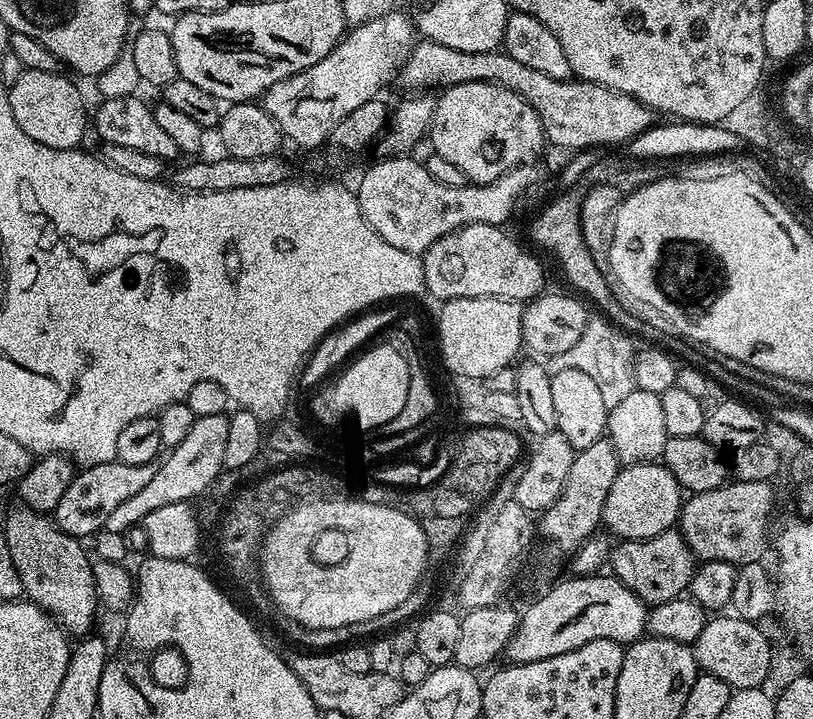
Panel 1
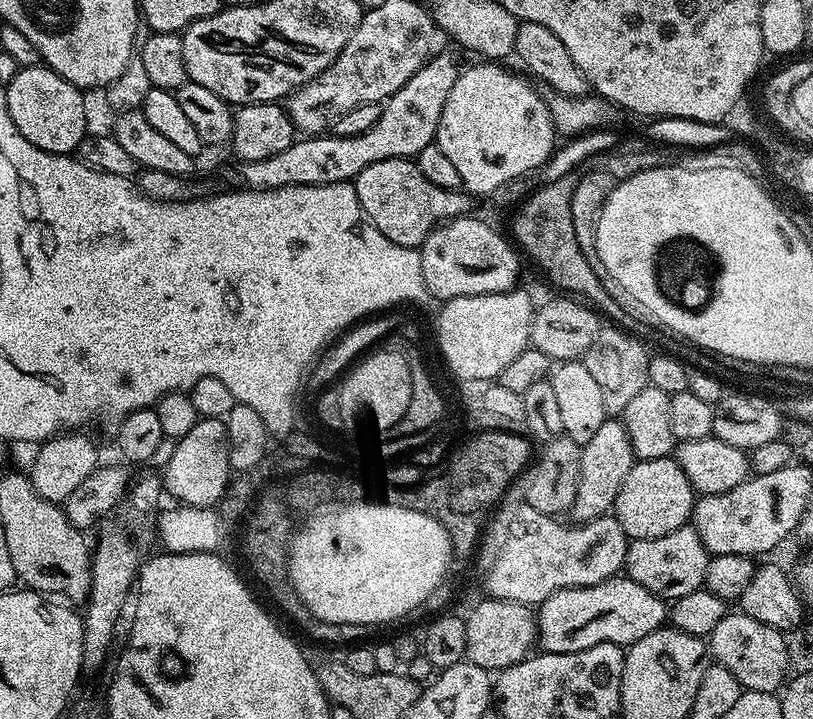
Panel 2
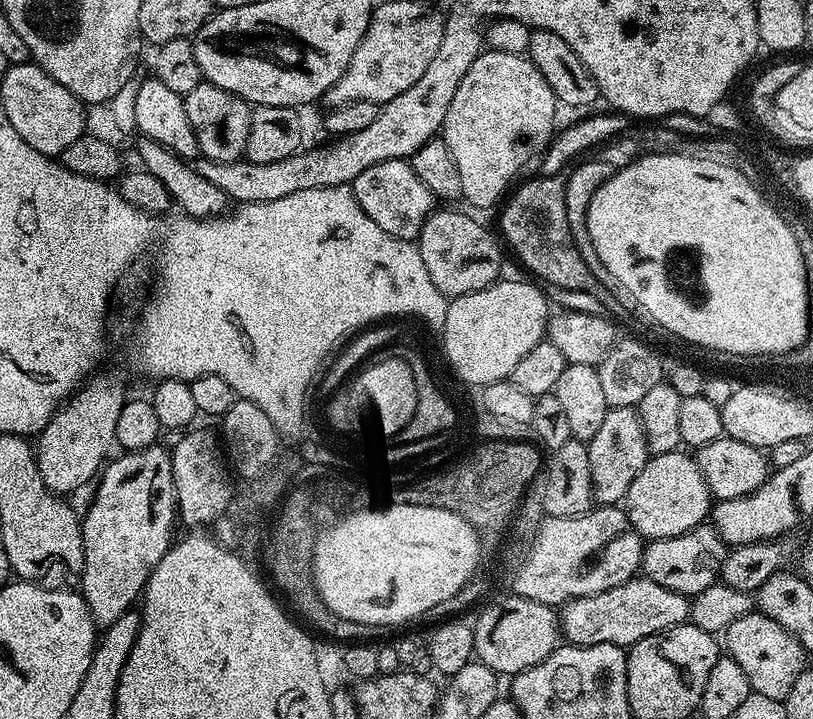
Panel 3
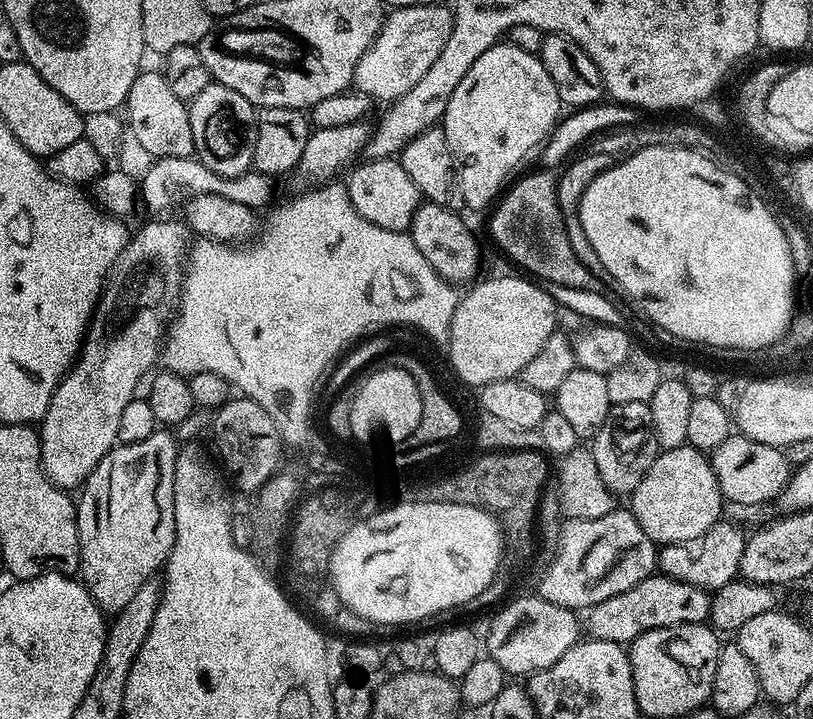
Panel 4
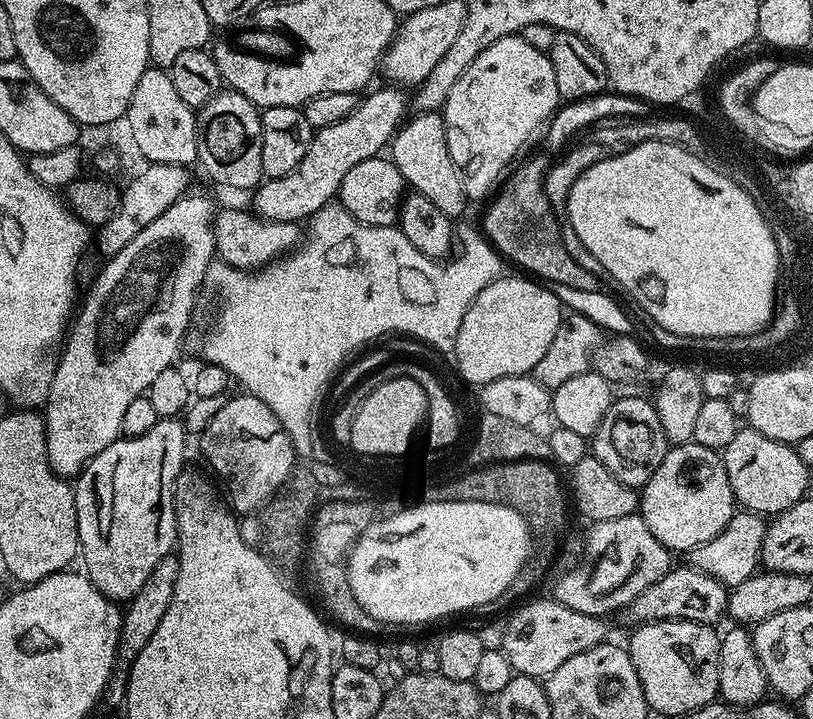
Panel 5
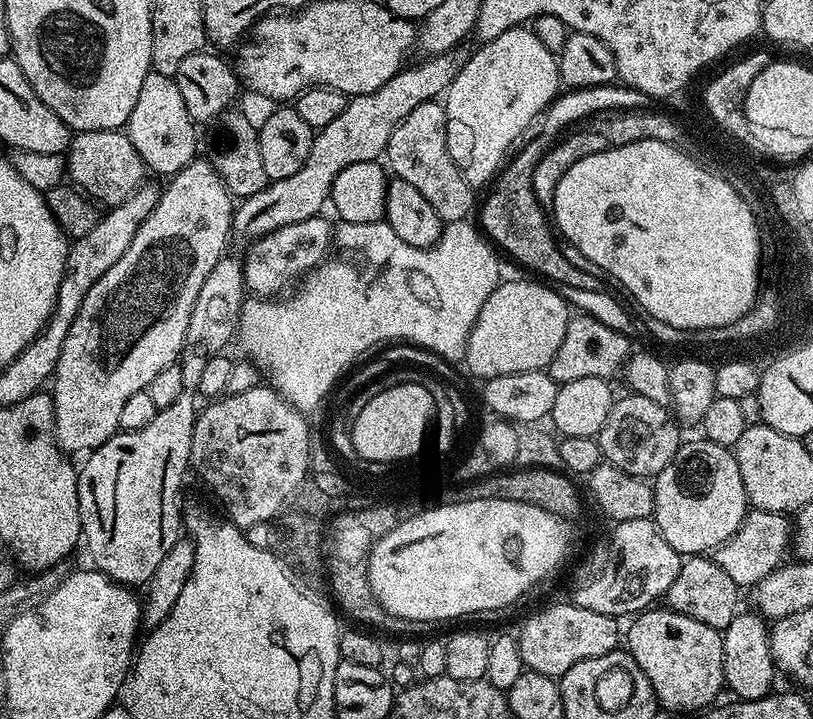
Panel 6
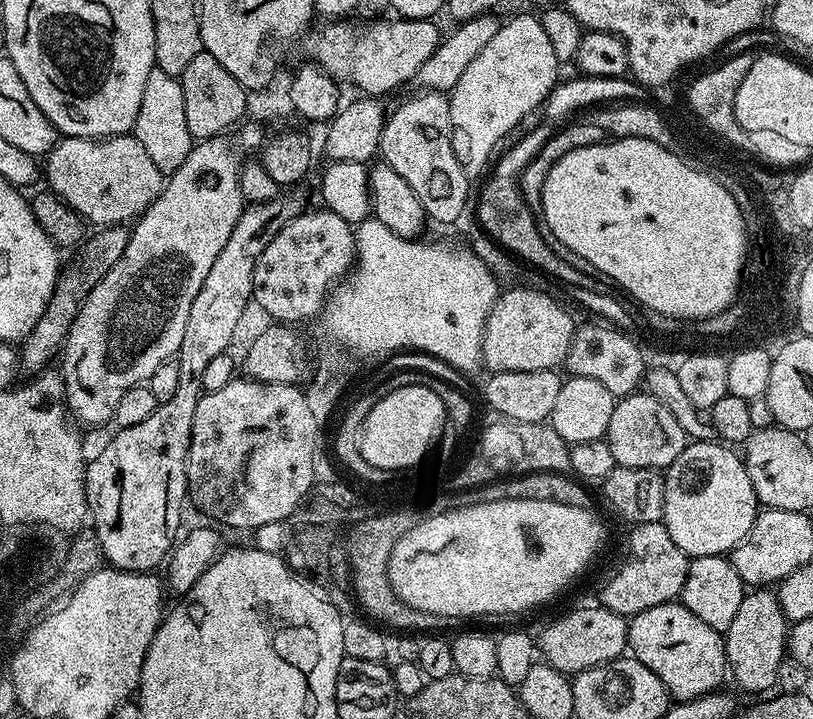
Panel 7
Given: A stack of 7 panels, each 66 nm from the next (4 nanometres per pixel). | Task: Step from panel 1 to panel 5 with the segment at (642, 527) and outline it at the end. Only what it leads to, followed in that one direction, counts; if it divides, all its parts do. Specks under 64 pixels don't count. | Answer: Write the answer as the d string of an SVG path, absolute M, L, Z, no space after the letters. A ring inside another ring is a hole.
M695 442L677 444L669 447L666 458L662 458L662 466L650 474L650 478L639 489L640 506L638 514L650 526L650 534L662 542L673 553L687 554L693 548L710 542L710 538L718 538L722 530L730 523L738 505L730 490L730 478L726 478L724 457L717 449L707 448Z

